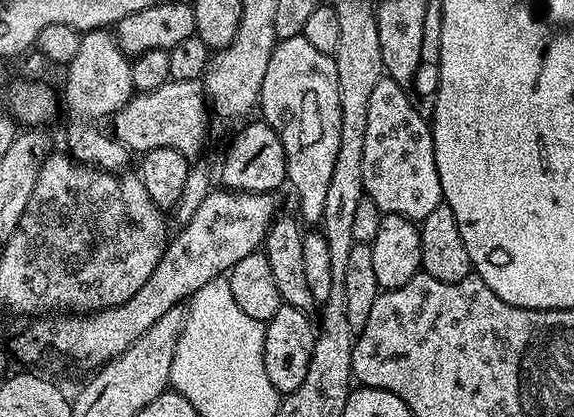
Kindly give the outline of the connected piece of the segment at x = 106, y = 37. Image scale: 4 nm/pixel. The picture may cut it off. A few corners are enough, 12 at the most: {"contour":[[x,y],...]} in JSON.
{"contour":[[109,29],[88,30],[65,67],[75,162],[122,172],[132,158],[94,118],[136,91]]}

